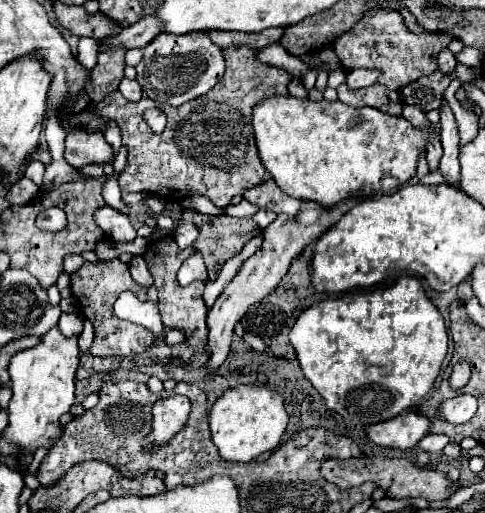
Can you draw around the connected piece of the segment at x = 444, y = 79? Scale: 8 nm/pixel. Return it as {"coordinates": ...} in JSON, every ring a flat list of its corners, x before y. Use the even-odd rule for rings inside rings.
{"coordinates":[[436,70,406,84,402,88,402,100,404,104,416,106,422,112,430,112,442,104,442,94,452,80,454,80,452,74,444,74,442,70]]}

